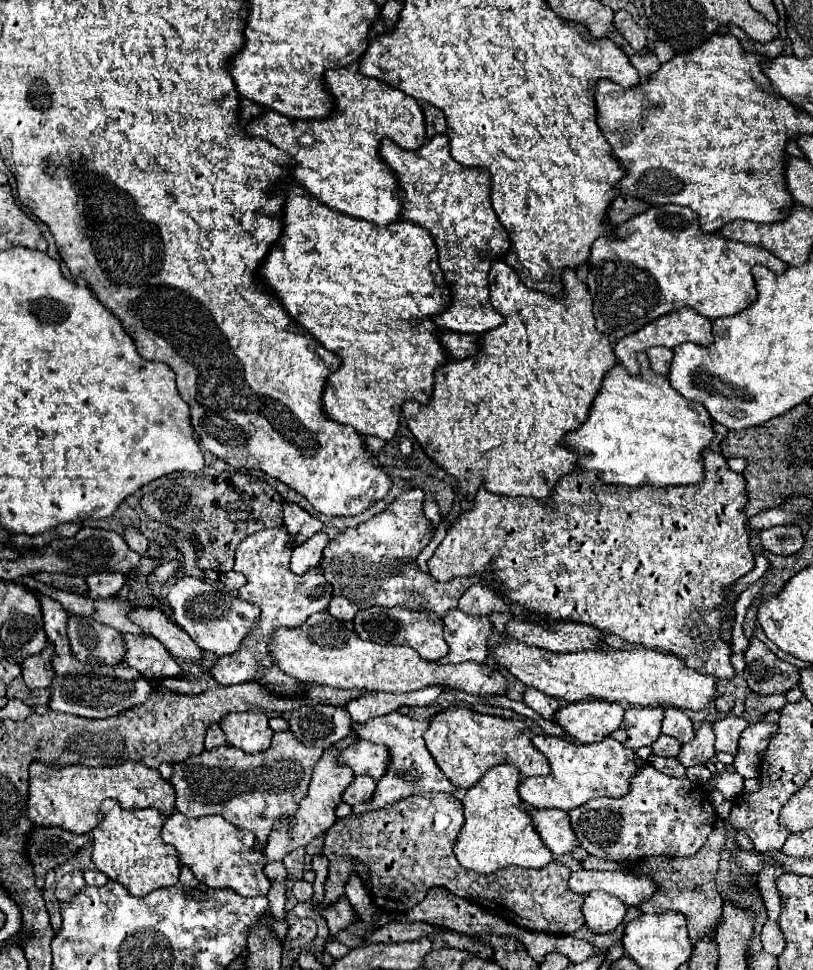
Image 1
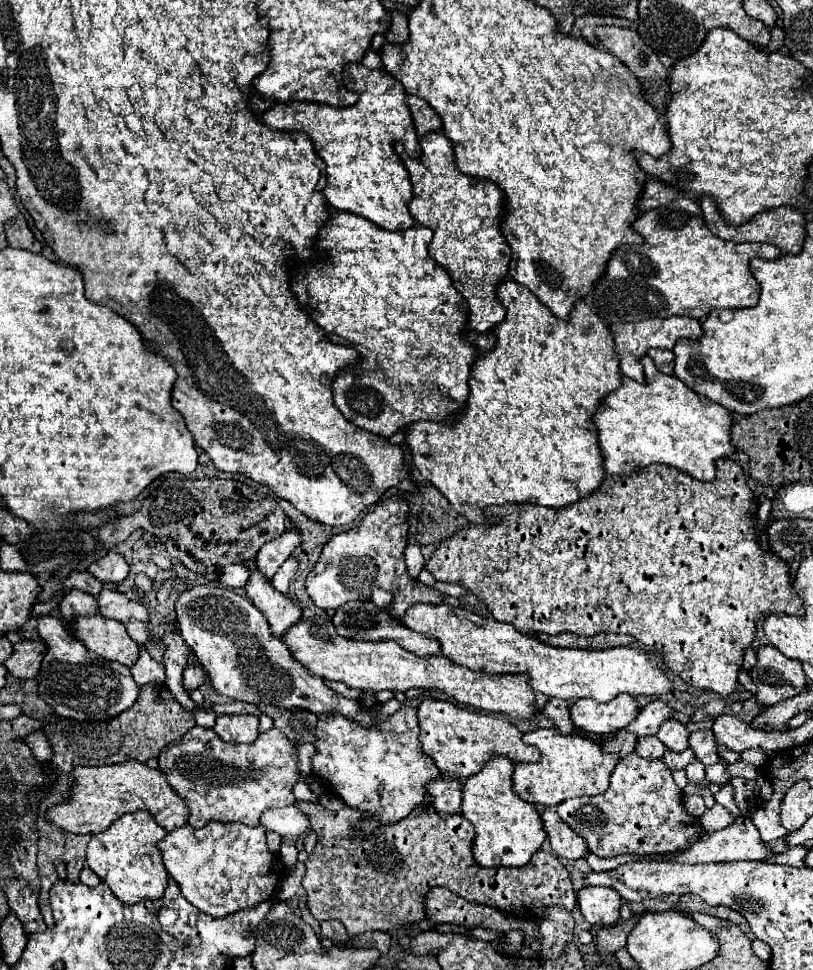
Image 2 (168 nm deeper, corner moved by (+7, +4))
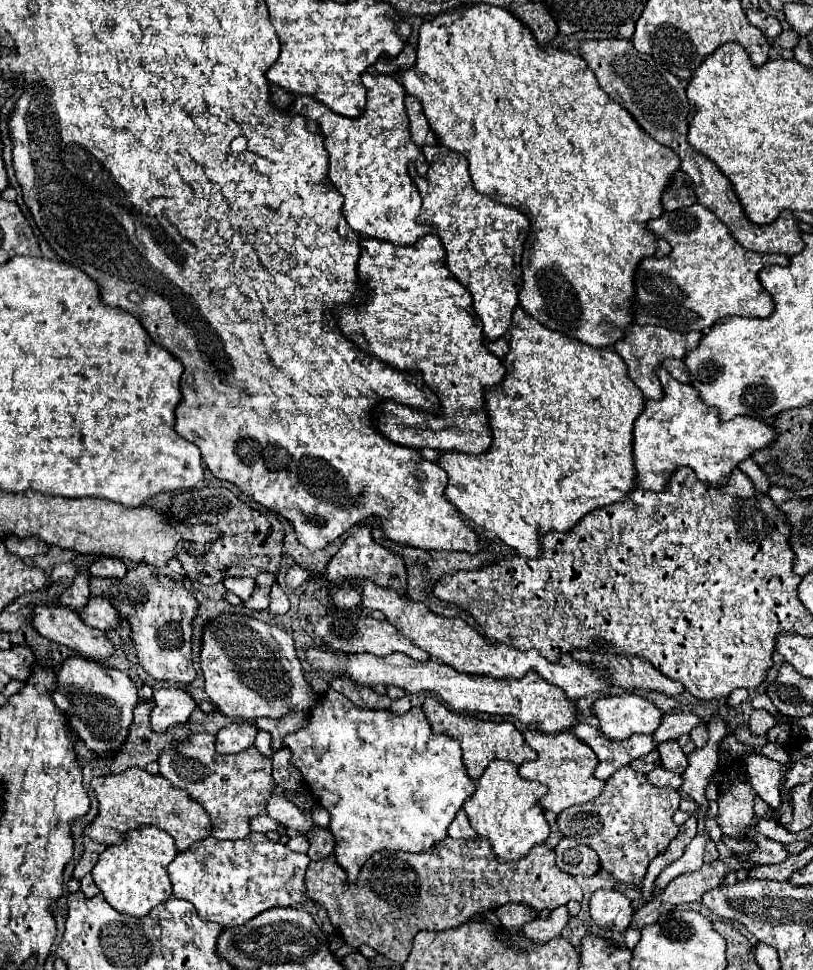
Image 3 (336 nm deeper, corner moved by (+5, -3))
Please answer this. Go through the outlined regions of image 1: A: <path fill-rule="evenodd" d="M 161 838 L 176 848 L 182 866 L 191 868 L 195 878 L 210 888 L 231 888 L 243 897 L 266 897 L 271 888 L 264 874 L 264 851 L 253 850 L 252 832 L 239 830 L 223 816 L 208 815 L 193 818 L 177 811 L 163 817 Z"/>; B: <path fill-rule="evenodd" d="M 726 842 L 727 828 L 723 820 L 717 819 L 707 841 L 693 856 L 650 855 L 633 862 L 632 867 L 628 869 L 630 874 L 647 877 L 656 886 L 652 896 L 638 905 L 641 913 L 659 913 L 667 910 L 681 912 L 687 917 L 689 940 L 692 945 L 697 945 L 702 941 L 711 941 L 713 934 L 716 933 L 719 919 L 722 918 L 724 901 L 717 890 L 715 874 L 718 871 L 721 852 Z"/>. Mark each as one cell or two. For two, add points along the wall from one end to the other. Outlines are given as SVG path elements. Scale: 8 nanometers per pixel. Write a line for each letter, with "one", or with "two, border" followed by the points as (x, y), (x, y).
A: one
B: one

